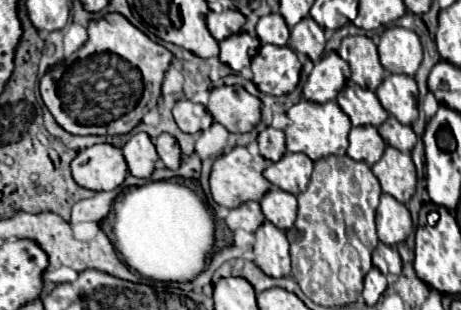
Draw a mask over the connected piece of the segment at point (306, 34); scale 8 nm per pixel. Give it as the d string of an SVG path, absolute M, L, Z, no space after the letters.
M311 17L301 19L291 29L289 47L293 51L297 51L297 53L307 55L311 61L321 59L321 55L325 51L325 35L323 35L323 29Z

